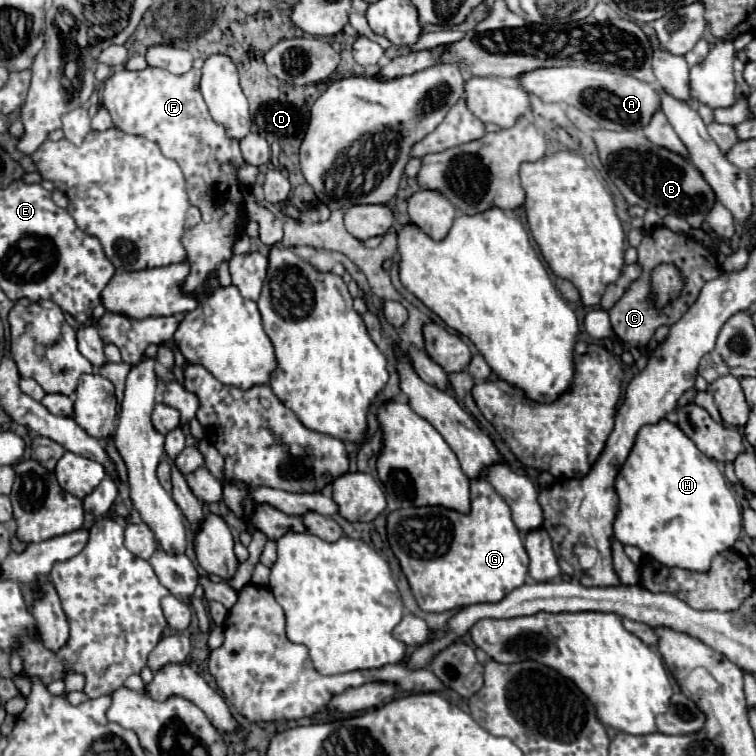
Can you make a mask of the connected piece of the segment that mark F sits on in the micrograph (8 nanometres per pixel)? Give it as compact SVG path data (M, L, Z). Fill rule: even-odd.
M147 67L143 71L125 71L123 69L123 71L113 73L105 81L105 89L103 89L103 105L109 111L109 115L113 117L113 125L117 129L121 129L123 133L141 135L141 137L157 143L165 157L177 161L177 165L181 167L181 171L187 179L189 199L195 207L199 207L199 211L203 215L201 225L187 229L183 235L183 247L187 249L187 255L191 261L191 275L207 275L209 267L219 267L219 263L223 259L233 257L231 247L239 235L237 223L235 223L237 211L241 211L243 203L245 203L245 191L237 183L237 177L235 177L237 169L243 165L239 141L231 141L225 135L225 129L211 119L201 93L195 91L195 85L199 83L199 79L201 79L199 69L193 69L193 71L185 73L183 77L175 77L167 69L159 69L159 67Z

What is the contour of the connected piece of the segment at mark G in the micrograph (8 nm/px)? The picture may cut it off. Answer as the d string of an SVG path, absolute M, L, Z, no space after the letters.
M471 481L471 513L461 515L443 507L397 509L387 517L387 537L403 573L409 579L417 605L429 613L463 609L477 603L499 603L509 591L521 587L527 579L529 557L521 543L519 529L511 519L509 505L495 493L489 481Z

